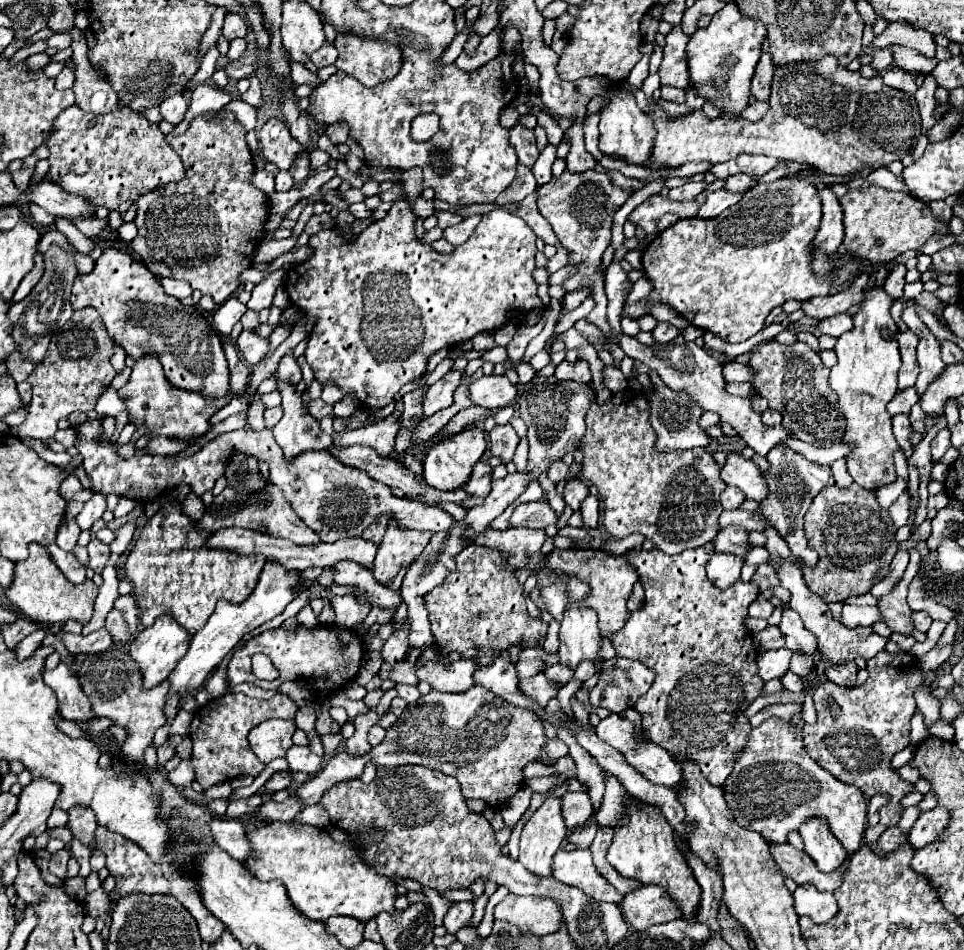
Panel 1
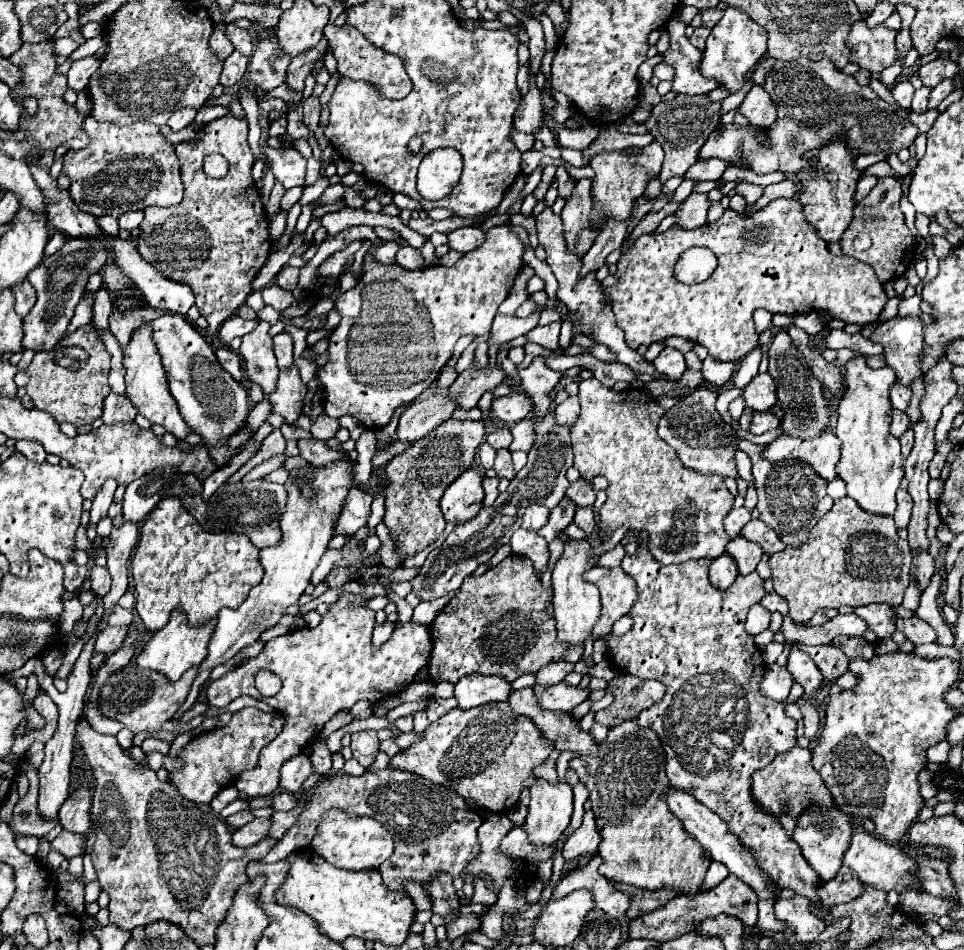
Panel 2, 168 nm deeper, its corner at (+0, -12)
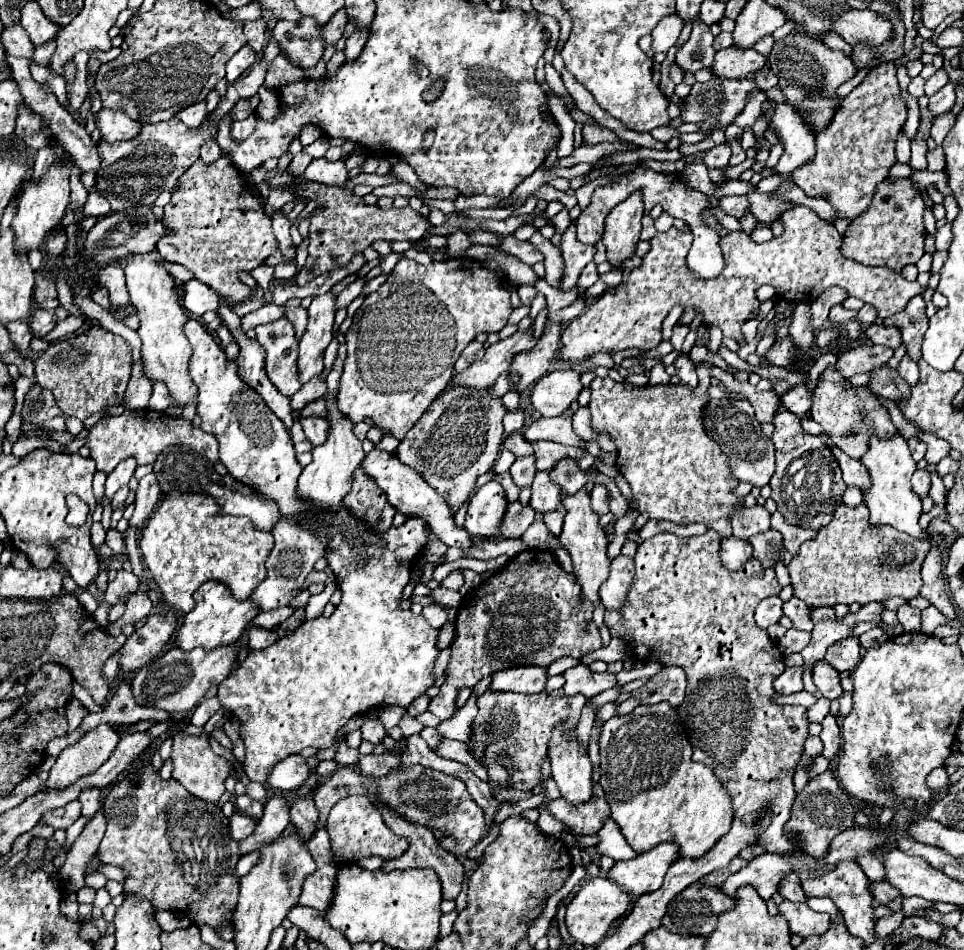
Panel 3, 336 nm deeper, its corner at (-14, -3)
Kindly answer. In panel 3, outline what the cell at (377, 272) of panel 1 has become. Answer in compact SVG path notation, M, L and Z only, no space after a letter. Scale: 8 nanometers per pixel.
M402 259L396 263L394 271L390 273L388 281L376 291L376 293L370 293L364 301L364 305L356 311L354 315L354 323L350 327L350 331L346 333L346 347L348 347L348 357L344 361L344 373L342 373L342 379L340 379L340 393L338 393L338 409L352 421L352 423L358 423L358 421L364 421L364 419L372 419L374 427L376 429L382 429L384 433L388 435L394 435L396 439L404 439L404 435L408 433L408 429L414 427L414 423L420 419L420 415L426 411L426 407L432 403L432 399L436 399L438 393L442 393L446 389L446 385L450 383L452 379L452 371L454 371L454 363L458 361L460 353L468 347L470 341L474 341L474 337L478 333L498 333L506 323L508 323L508 317L512 313L512 303L510 303L510 291L506 287L502 287L502 273L494 273L494 271L488 271L486 267L480 267L478 261L472 261L472 267L470 267L470 261L468 259L446 259L446 261L440 261L440 263L430 263L428 267L416 263L416 261L408 261L408 259Z

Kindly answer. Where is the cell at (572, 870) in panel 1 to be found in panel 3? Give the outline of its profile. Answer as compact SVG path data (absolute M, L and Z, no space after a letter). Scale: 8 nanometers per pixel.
M660 843L660 847L640 853L634 859L618 861L610 869L608 879L618 883L630 895L640 897L660 889L668 867L678 859L680 855L676 855L676 843Z

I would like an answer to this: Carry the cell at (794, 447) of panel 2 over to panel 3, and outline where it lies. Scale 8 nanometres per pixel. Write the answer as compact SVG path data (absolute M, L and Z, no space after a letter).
M822 435L822 439L824 439L824 443L826 443L828 447L832 447L832 453L834 453L834 457L836 457L840 469L844 469L844 475L842 475L844 483L846 483L848 487L856 487L856 489L860 489L860 491L866 491L866 489L870 487L870 475L868 475L866 467L864 467L862 463L858 463L856 459L848 457L848 455L846 455L844 451L840 451L838 447L834 447L832 441L830 441L826 435Z

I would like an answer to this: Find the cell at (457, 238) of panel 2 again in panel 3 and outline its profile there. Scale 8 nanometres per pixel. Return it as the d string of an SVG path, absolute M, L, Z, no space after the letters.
M514 235L502 237L502 245L500 247L502 247L502 251L518 257L520 261L524 261L528 265L544 261L544 255L530 241L518 241L518 239L514 239Z

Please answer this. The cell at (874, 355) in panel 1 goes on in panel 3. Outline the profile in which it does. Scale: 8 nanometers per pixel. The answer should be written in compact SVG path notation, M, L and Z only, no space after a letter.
M896 435L892 439L872 437L870 449L864 453L862 463L872 477L872 487L864 493L864 503L870 509L870 523L892 525L916 539L930 539L926 529L918 525L918 519L922 515L922 501L910 487L910 477L916 471L916 461L910 455L906 439L902 435Z

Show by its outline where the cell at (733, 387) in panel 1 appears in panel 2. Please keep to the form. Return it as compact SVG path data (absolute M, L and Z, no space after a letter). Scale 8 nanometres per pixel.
M758 345L758 347L745 356L746 358L742 359L743 362L732 379L734 388L743 388L758 374L758 367L762 357L761 349Z

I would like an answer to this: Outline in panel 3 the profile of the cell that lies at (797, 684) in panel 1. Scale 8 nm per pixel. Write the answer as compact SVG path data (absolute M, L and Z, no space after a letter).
M828 715L824 721L822 721L822 733L820 733L820 739L824 743L824 757L828 761L836 759L840 755L840 747L842 747L842 737L840 737L840 727L836 725L836 717L834 715Z

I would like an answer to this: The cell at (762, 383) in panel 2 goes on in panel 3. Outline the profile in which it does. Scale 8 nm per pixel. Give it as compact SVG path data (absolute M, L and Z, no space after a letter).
M796 385L794 389L790 389L780 399L790 413L798 415L800 419L808 419L810 409L812 409L812 395L814 395L814 391L810 391L806 385Z

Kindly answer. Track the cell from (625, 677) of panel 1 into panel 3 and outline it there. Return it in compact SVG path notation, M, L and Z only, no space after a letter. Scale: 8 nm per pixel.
M664 667L662 673L654 675L648 681L648 685L634 691L632 697L640 699L642 705L666 701L666 703L678 707L684 701L686 685L688 685L688 681L686 681L686 673L682 667Z

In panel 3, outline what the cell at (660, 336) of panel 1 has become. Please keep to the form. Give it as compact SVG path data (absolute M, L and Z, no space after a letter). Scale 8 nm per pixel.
M680 355L676 359L676 371L678 371L678 377L684 385L688 385L690 389L694 389L698 385L698 375L696 375L696 369L694 369L694 363L688 355Z

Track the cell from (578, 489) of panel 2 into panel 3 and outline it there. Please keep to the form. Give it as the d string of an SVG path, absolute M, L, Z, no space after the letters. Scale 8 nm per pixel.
M596 473L596 483L604 483L604 485L608 487L608 491L610 491L610 511L612 511L616 517L622 517L622 515L630 509L630 505L628 505L628 501L622 497L622 493L620 493L620 489L616 487L614 479L608 479L608 477L604 477L602 473Z

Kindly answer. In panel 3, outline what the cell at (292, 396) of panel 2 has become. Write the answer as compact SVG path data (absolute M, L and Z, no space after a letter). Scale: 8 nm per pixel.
M332 291L314 297L308 307L308 325L300 337L298 369L300 381L308 383L324 371L324 349L332 341L332 327L336 315L336 295Z

